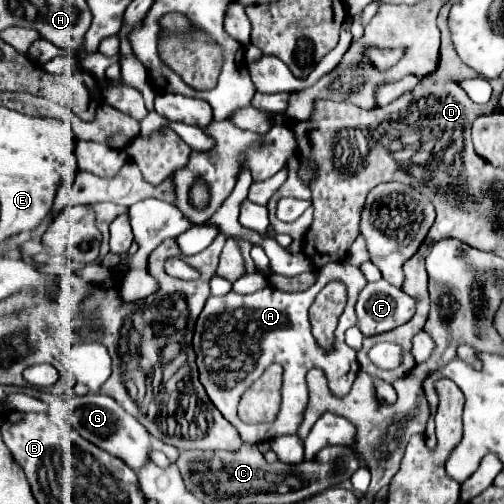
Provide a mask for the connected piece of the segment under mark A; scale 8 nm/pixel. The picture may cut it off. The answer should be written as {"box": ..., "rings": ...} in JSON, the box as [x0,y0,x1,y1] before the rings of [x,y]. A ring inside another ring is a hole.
{"box":[194,262,366,442],"rings":[[[330,262],[322,270],[318,270],[316,282],[304,292],[282,292],[274,286],[266,286],[254,294],[236,294],[230,292],[226,296],[210,296],[206,306],[196,322],[194,330],[194,352],[196,352],[196,366],[200,372],[200,382],[212,400],[212,404],[222,412],[222,416],[238,428],[242,442],[264,442],[272,440],[282,434],[296,434],[296,428],[302,420],[302,412],[308,402],[306,390],[306,372],[310,368],[322,368],[328,386],[336,396],[344,396],[356,374],[358,374],[358,360],[356,350],[344,342],[344,332],[356,324],[356,298],[358,292],[366,286],[359,267],[350,266],[346,262]],[[332,280],[338,280],[348,290],[348,306],[339,318],[339,323],[334,334],[334,346],[330,350],[322,348],[316,338],[312,336],[308,308],[312,306],[316,294]],[[250,328],[250,332],[248,332]],[[270,364],[282,364],[282,408],[278,418],[270,424],[244,424],[238,414],[238,396],[256,380]],[[232,390],[232,394],[230,394]]]}

